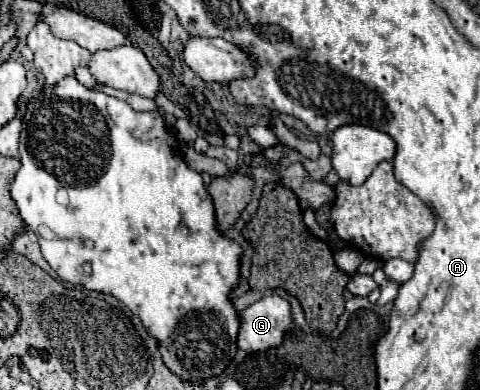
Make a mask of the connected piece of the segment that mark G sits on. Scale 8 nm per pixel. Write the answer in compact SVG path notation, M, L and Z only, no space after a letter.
M277 295L263 297L239 313L237 347L247 353L277 347L291 327L291 307Z

